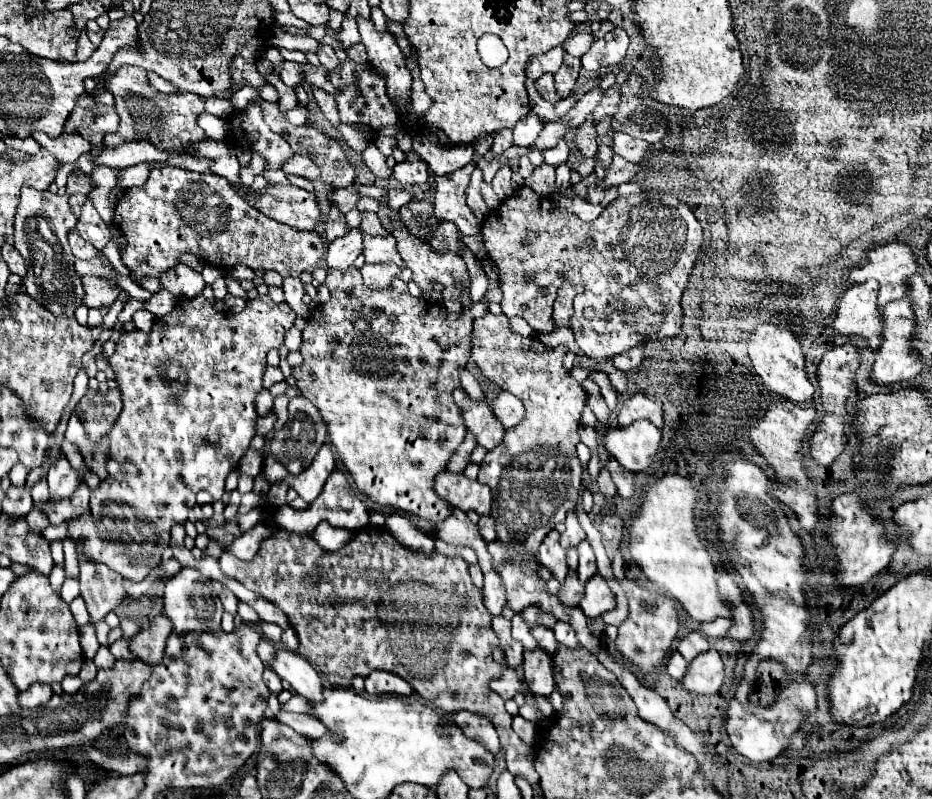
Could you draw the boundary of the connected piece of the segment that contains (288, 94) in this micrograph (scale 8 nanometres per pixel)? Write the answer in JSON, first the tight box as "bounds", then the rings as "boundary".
{"bounds":[265,71,299,111],"boundary":[[[275,71],[273,75],[269,75],[269,77],[265,77],[265,79],[267,79],[267,83],[271,83],[271,85],[277,89],[281,111],[289,111],[289,109],[293,109],[293,107],[299,103],[295,89],[293,89],[293,87],[287,87],[287,85],[281,81],[281,77],[279,77],[277,71]]]}

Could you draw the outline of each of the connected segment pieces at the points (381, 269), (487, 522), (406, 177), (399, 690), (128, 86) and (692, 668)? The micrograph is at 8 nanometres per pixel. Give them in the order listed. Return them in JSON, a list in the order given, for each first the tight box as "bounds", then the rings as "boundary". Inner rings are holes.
[{"bounds":[361,263,399,289],"boundary":[[[365,263],[361,267],[363,283],[371,289],[387,289],[391,287],[393,279],[399,277],[399,267],[393,263],[381,263],[381,265],[369,265]]]},{"bounds":[479,515,495,541],"boundary":[[[485,515],[485,517],[479,519],[479,529],[481,529],[485,541],[493,541],[495,539],[495,519],[491,515]]]},{"bounds":[393,149,429,185],"boundary":[[[413,149],[405,153],[405,161],[397,163],[393,167],[393,177],[403,183],[403,185],[415,185],[415,183],[425,183],[429,179],[427,163],[421,159]]]},{"bounds":[365,671,413,695],"boundary":[[[373,671],[365,679],[365,691],[369,695],[383,695],[383,693],[411,695],[413,687],[403,677],[397,677],[393,673],[389,673],[389,671]]]},{"bounds":[104,67,207,149],"boundary":[[[121,67],[121,71],[107,77],[107,89],[115,95],[115,109],[121,117],[121,125],[117,133],[104,134],[104,145],[123,145],[125,141],[137,141],[139,135],[151,133],[173,133],[169,139],[147,137],[153,141],[153,145],[161,145],[161,149],[193,149],[193,145],[199,145],[203,139],[207,139],[205,131],[197,125],[197,115],[205,111],[203,97],[193,93],[161,93],[149,83],[147,73],[141,67]]]},{"bounds":[683,649,723,695],"boundary":[[[709,649],[691,661],[683,685],[691,693],[711,695],[721,689],[723,677],[723,657],[715,649]]]}]

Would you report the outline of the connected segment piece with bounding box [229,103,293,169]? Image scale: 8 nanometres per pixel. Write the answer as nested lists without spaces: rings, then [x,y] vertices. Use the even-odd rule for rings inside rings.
[[[259,103],[233,113],[229,125],[237,147],[259,153],[265,159],[265,169],[281,169],[293,157],[291,145],[265,123]]]

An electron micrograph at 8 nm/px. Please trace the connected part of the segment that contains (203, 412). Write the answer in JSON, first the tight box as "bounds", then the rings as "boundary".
{"bounds":[107,295,295,507],"boundary":[[[197,295],[193,299],[181,299],[171,313],[167,313],[165,317],[157,317],[151,333],[143,333],[143,331],[135,329],[135,331],[123,335],[123,339],[117,343],[115,353],[109,357],[109,363],[115,371],[117,387],[121,391],[121,401],[123,401],[121,417],[117,417],[117,425],[113,425],[113,429],[109,431],[111,451],[109,451],[109,463],[107,463],[107,471],[109,471],[107,483],[111,487],[111,493],[121,493],[117,489],[129,489],[129,493],[135,495],[135,501],[147,499],[151,503],[165,503],[165,505],[173,505],[173,507],[193,507],[195,495],[201,489],[209,491],[215,499],[221,499],[221,495],[225,491],[225,477],[229,475],[231,469],[237,467],[239,459],[243,457],[245,449],[249,447],[251,439],[255,437],[255,425],[259,419],[257,409],[255,409],[255,395],[263,387],[263,373],[265,373],[265,365],[267,365],[265,355],[269,349],[277,349],[283,345],[285,331],[289,331],[293,327],[293,321],[295,321],[295,313],[291,311],[291,307],[285,301],[273,303],[269,295],[251,299],[241,313],[215,311],[203,295]]]}

